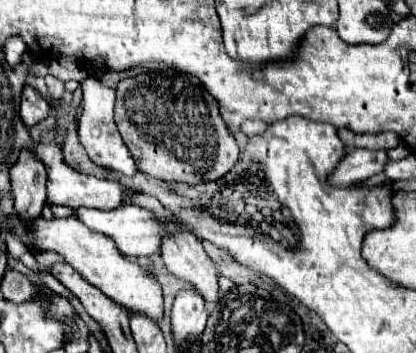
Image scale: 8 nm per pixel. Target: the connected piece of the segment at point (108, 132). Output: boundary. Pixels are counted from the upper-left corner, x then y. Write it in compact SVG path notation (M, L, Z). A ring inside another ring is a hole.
M87 77L83 81L83 115L79 119L79 141L95 165L101 165L131 177L137 173L137 169L113 121L113 103L115 103L115 91L111 87L105 87L97 77Z

